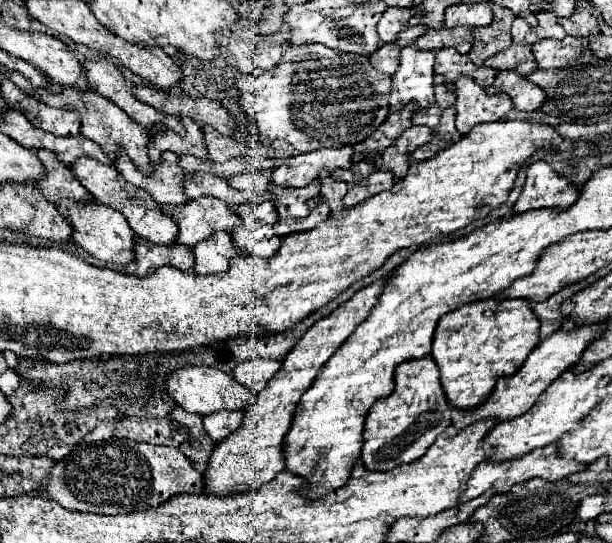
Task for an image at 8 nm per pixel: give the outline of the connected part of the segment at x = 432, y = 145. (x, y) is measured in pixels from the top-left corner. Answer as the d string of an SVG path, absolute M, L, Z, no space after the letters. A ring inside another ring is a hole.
M449 107L441 115L441 123L433 131L433 141L429 141L429 145L423 145L421 149L417 149L417 153L413 153L413 157L411 157L411 163L419 163L419 161L431 159L439 151L447 149L449 145L453 145L459 139L461 139L461 133L457 133L457 129L455 129L455 109Z

